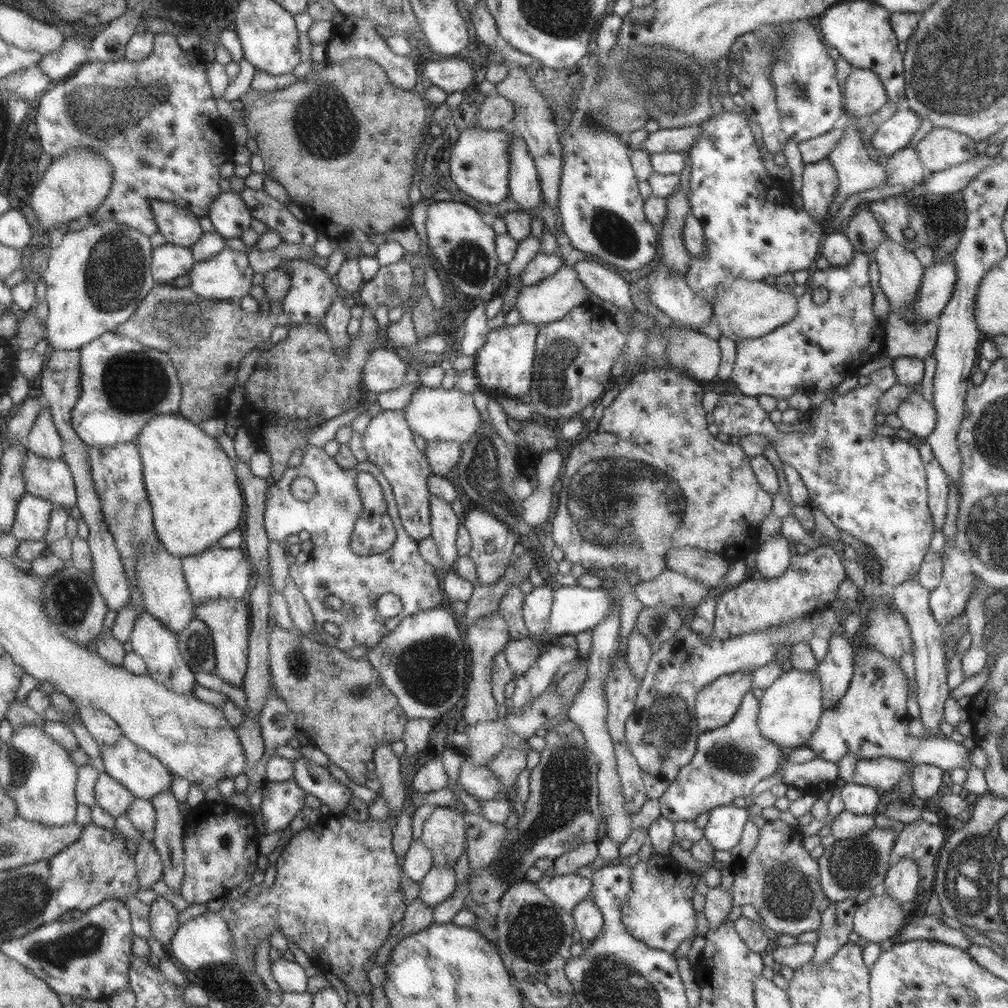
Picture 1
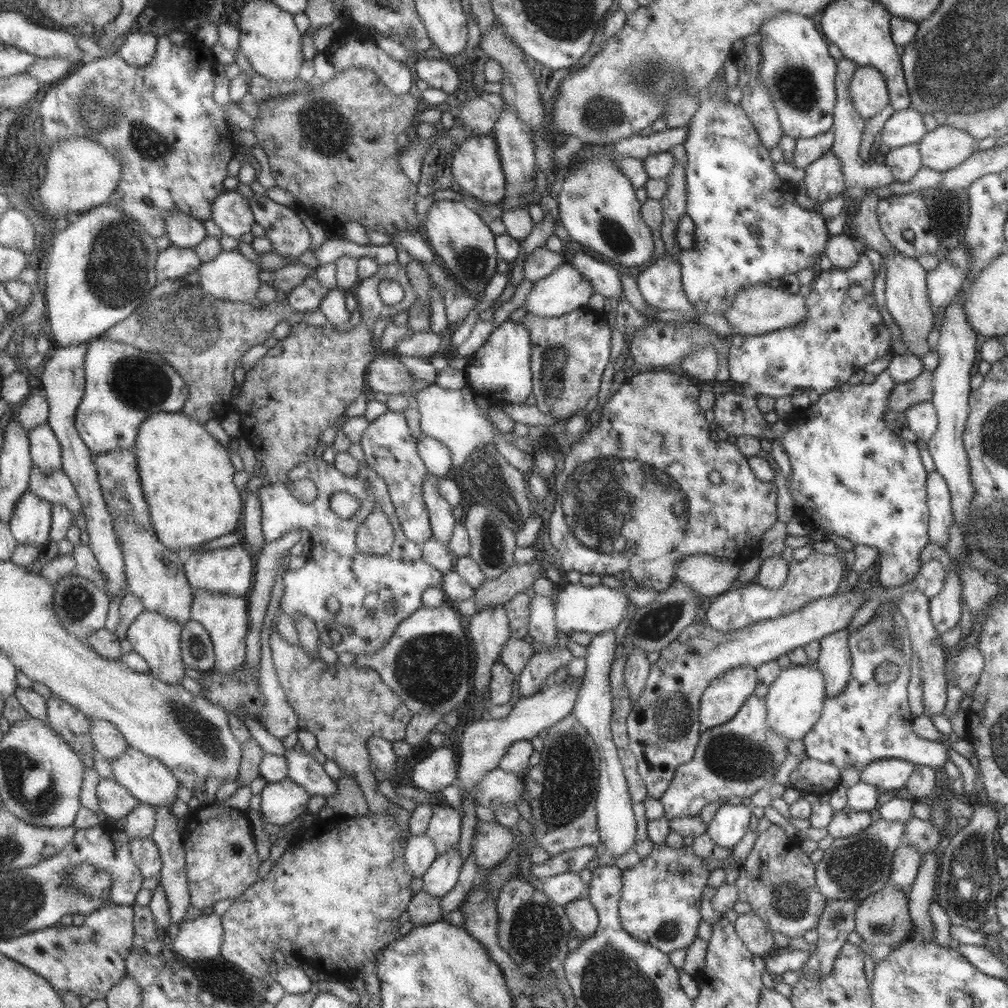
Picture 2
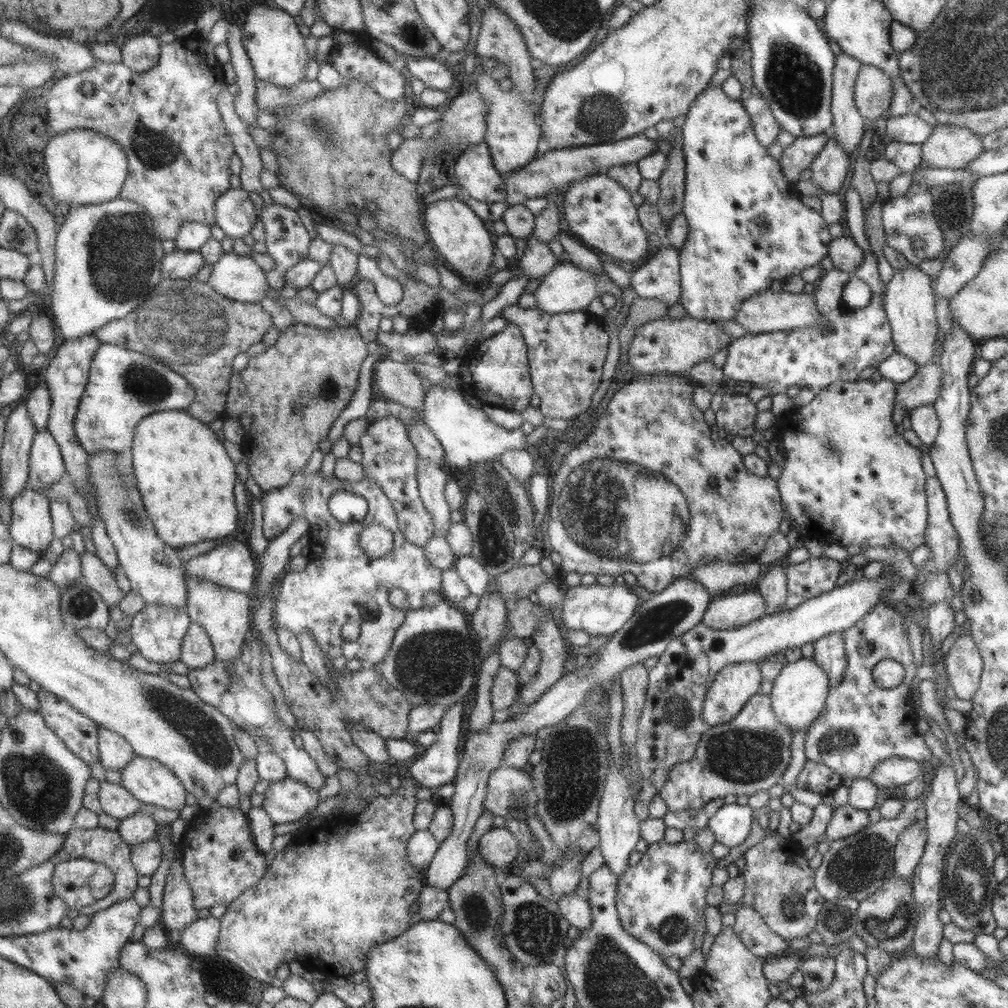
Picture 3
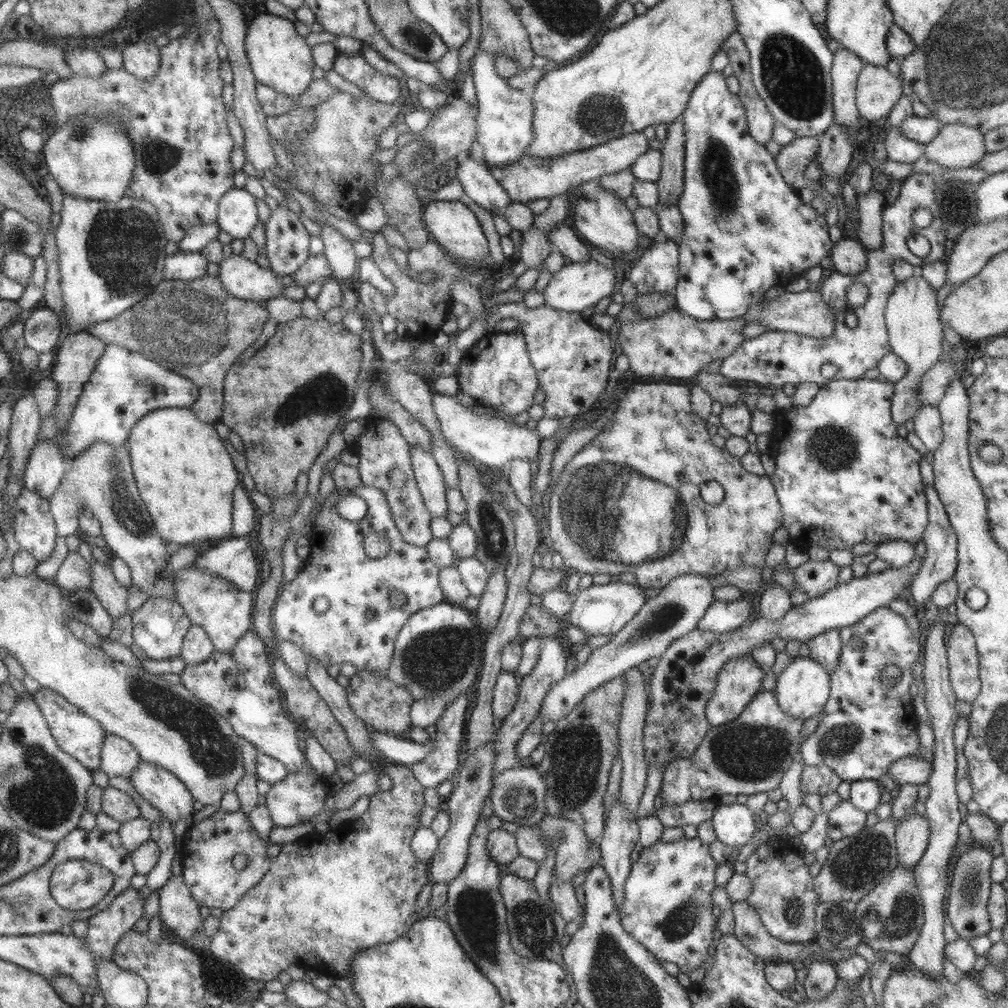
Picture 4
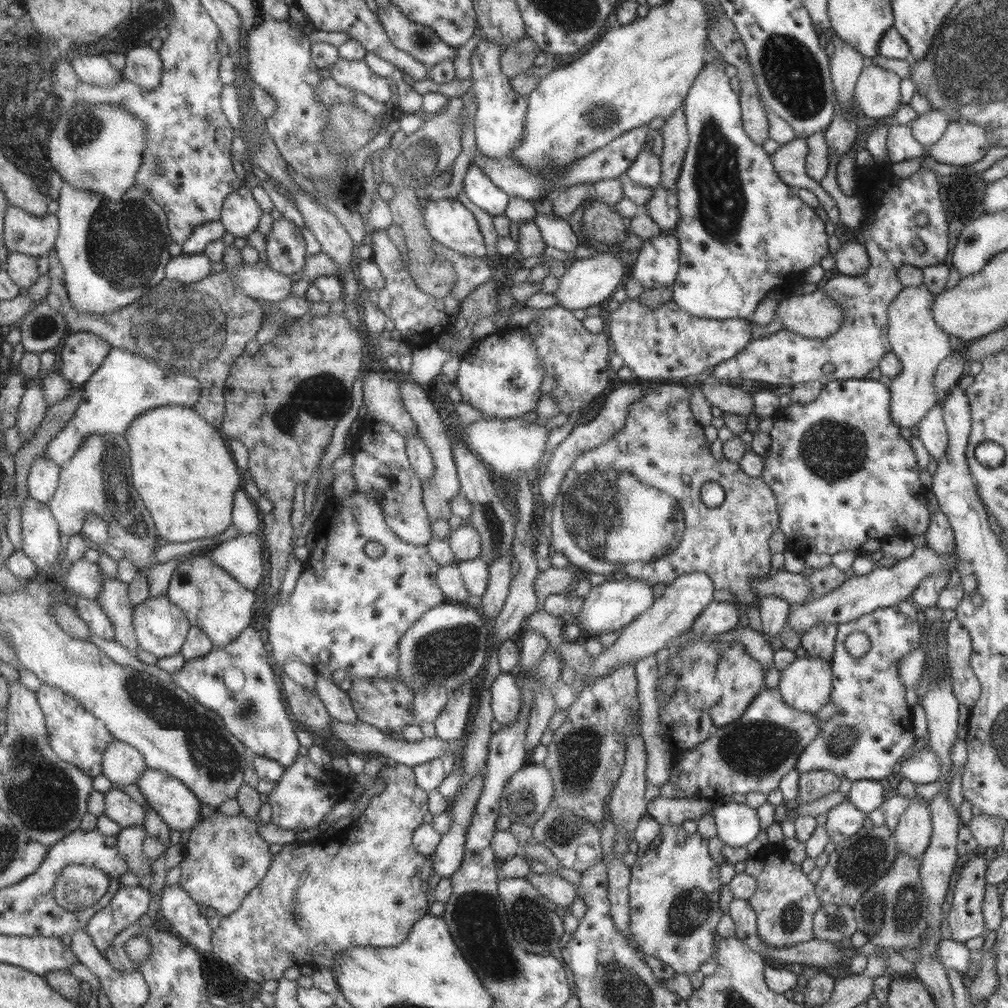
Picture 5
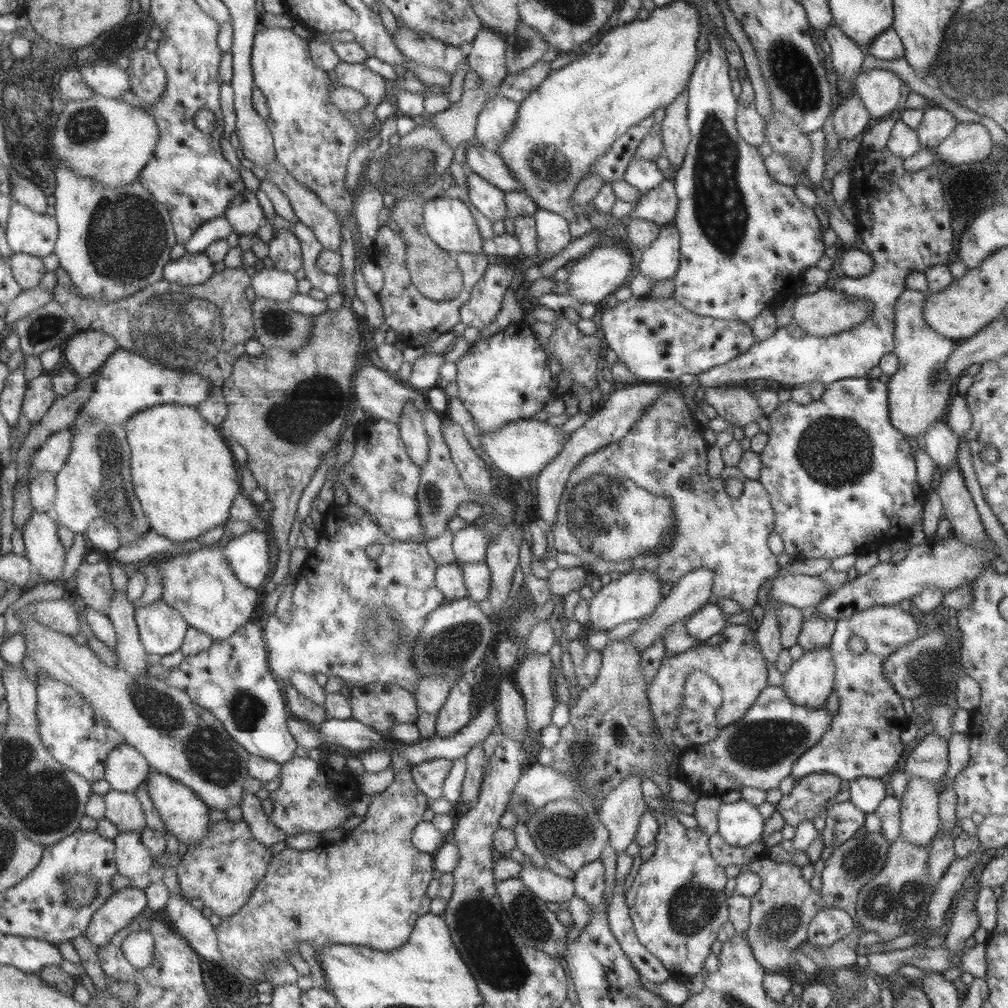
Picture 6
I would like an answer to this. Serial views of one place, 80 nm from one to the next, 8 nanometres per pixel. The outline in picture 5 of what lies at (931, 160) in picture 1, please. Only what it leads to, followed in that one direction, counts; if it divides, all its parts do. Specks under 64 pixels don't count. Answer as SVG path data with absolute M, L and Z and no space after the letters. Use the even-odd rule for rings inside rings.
M951 120L941 138L927 148L927 155L941 164L969 165L985 156L990 146L988 140L987 129L967 121Z

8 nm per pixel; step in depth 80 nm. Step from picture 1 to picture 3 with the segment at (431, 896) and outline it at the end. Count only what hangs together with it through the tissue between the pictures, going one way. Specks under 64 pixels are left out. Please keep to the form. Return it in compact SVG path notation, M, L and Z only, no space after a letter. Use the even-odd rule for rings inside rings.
M679 577L672 580L663 590L652 593L633 613L633 616L608 640L588 656L587 663L573 672L565 673L555 684L552 684L538 700L522 704L522 712L514 714L501 723L492 723L475 734L469 734L463 748L453 794L445 802L452 812L452 827L449 834L438 844L434 857L423 872L424 884L447 891L449 886L459 880L467 864L467 839L473 830L475 820L481 816L486 799L487 781L495 768L501 765L502 753L509 741L521 735L535 733L544 726L560 723L572 710L582 705L585 697L594 686L607 690L613 678L618 678L625 668L634 663L643 663L650 657L658 657L676 636L681 636L700 622L704 610L712 596L694 578Z

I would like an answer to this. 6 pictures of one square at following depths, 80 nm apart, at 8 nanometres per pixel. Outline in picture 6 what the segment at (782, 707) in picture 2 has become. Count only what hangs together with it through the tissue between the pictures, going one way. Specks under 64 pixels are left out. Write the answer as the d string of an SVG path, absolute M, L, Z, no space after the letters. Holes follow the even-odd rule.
M830 647L806 650L783 674L781 686L793 703L820 707L834 690L834 671Z

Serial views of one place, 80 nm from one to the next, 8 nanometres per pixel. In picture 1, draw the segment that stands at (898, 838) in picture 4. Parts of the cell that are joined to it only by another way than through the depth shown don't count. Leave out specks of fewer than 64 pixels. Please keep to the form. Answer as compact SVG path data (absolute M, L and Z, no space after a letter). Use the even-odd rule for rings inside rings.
M899 857L889 866L881 889L903 908L915 900L919 887L917 864L909 857Z

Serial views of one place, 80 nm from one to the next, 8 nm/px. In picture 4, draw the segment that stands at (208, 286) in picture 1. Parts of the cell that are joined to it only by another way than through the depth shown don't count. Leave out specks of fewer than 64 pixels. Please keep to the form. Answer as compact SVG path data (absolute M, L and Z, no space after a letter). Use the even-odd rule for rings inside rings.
M231 255L219 264L217 278L223 288L243 300L265 302L281 295L284 286L269 267L258 266L246 257Z

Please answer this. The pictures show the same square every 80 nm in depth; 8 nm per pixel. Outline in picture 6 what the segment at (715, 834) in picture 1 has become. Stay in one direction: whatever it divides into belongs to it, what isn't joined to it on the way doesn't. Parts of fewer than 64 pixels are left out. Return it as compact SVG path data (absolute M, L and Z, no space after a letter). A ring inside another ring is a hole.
M742 798L735 802L722 802L717 811L717 820L717 834L731 846L743 847L751 844L760 838L761 830L763 830L764 819L759 815L757 807Z

